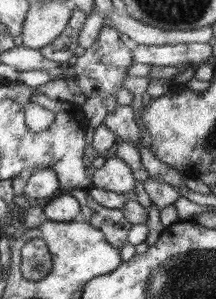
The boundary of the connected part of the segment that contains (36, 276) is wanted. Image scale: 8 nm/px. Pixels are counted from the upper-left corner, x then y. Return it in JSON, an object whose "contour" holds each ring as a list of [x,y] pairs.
{"contour":[[[43,239],[28,240],[21,249],[20,271],[26,279],[40,281],[52,269],[52,260],[47,243]]]}

